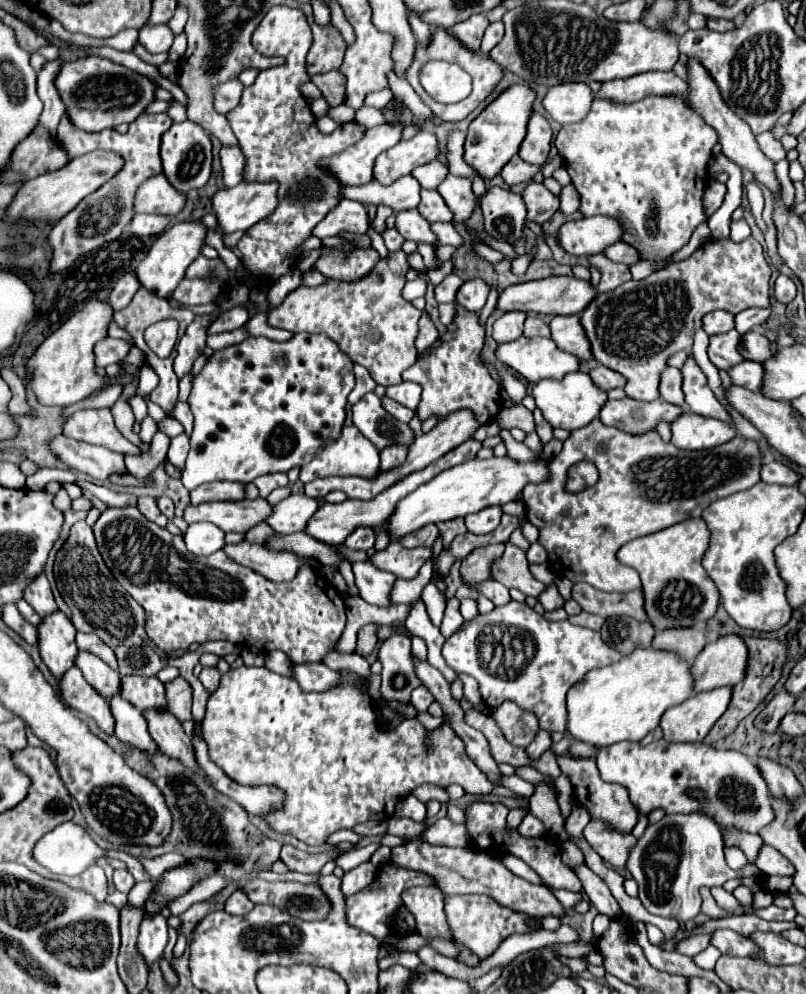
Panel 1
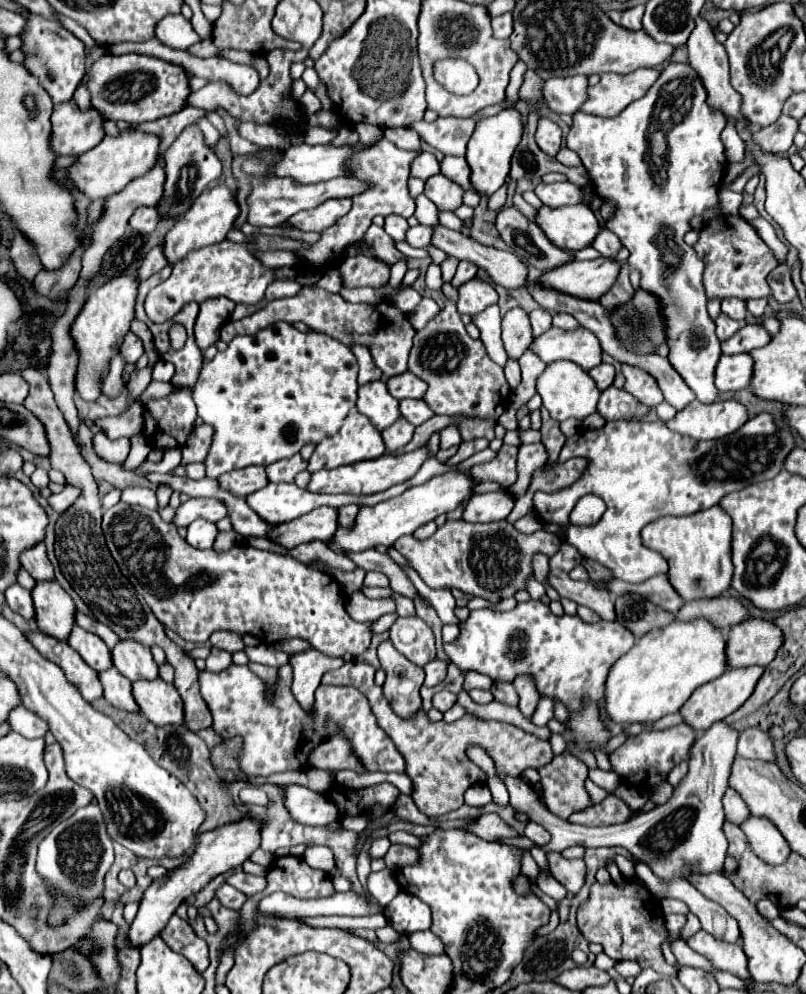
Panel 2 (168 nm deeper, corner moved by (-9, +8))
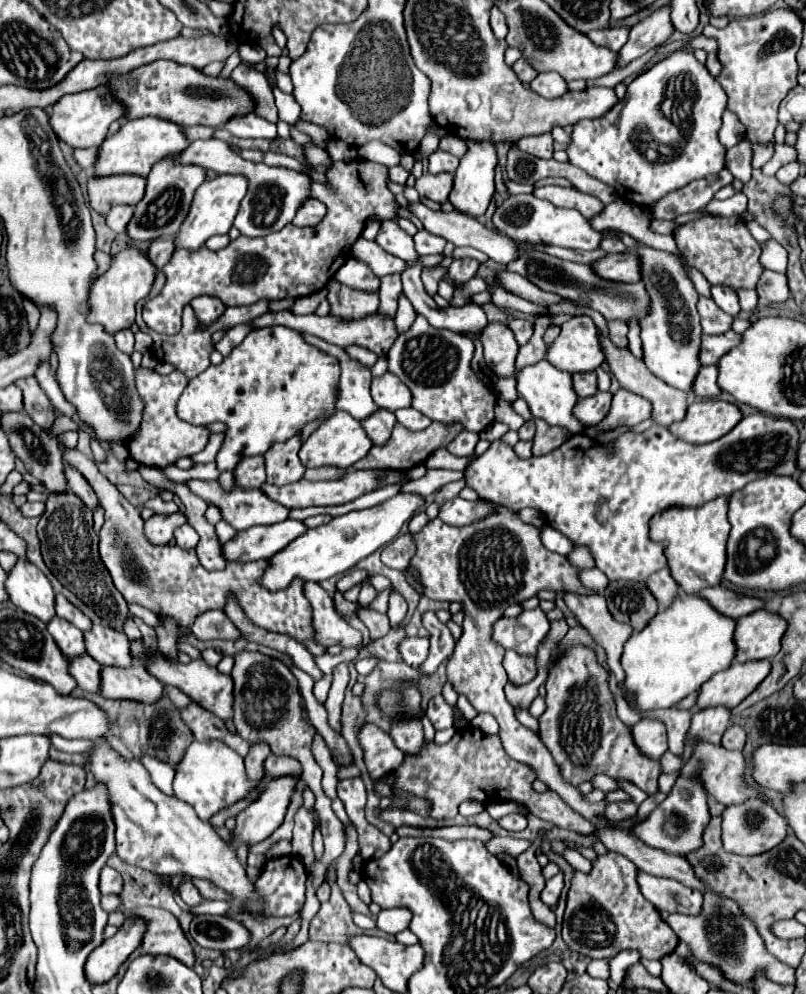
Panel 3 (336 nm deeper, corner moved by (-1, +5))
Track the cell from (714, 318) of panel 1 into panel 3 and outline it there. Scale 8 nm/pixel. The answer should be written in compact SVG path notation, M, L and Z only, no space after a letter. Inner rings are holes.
M713 285L713 287L711 287L711 297L715 299L715 303L717 303L725 313L729 313L729 315L733 315L733 317L741 311L737 293L735 293L731 287L727 287L727 285Z

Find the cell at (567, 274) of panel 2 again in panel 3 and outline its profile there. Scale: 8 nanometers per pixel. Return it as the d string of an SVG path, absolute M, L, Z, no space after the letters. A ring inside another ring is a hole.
M633 251L625 253L611 253L591 265L597 275L609 281L623 281L623 283L635 283L641 281L639 275L639 259L635 257Z

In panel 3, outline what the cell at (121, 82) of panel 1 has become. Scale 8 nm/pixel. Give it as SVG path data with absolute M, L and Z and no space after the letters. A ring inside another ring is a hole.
M153 61L151 65L143 65L121 77L111 79L109 87L115 97L125 105L125 119L131 117L163 117L177 125L205 125L205 127L221 127L233 117L249 115L255 111L253 97L231 77L209 77L203 71L191 65L179 65L175 61Z

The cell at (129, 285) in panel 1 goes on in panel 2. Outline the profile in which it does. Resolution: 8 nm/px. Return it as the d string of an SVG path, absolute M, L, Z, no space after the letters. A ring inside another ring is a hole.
M157 246L157 248L153 248L153 250L145 256L145 260L143 260L143 264L141 264L139 272L137 272L137 278L139 278L139 280L147 280L147 278L153 276L155 272L159 272L163 266L167 266L167 260L165 260L165 256L163 256L163 252L161 252L161 246Z

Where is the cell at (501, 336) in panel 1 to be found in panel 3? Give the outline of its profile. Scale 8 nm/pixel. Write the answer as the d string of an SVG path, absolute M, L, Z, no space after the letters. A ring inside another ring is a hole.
M489 323L481 333L481 343L485 349L485 363L497 377L515 375L515 357L519 345L507 329L505 323Z

